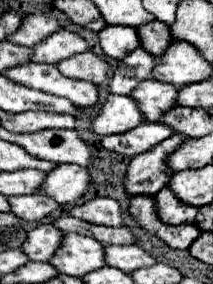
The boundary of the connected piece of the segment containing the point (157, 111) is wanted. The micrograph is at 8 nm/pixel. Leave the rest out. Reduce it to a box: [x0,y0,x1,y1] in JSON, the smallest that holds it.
[130,80,178,122]

